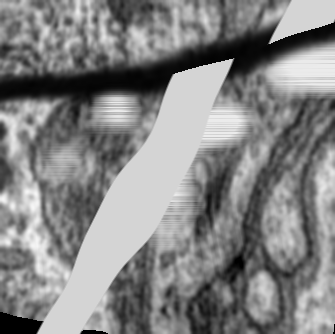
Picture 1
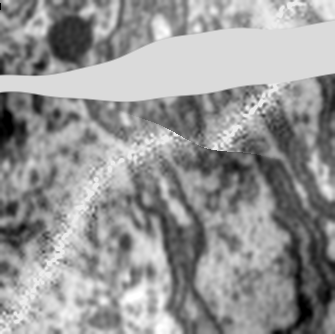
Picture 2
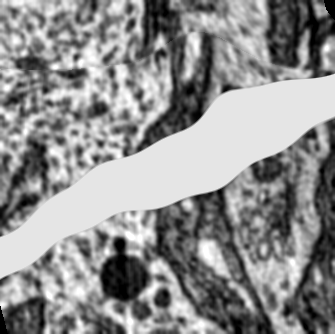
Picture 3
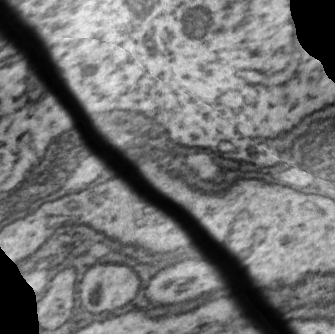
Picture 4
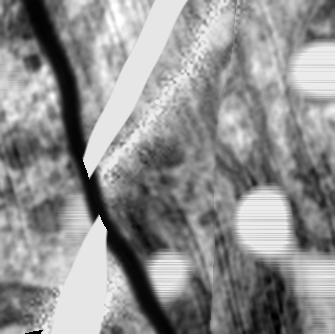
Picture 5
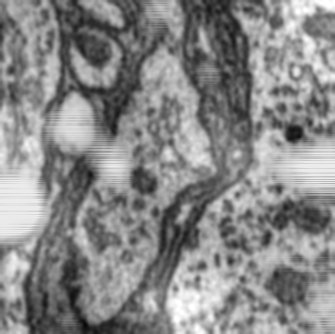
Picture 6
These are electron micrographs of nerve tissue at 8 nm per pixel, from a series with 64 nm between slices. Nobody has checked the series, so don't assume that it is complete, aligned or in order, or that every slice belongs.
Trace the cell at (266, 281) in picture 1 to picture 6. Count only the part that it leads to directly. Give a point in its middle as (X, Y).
(97, 60)

